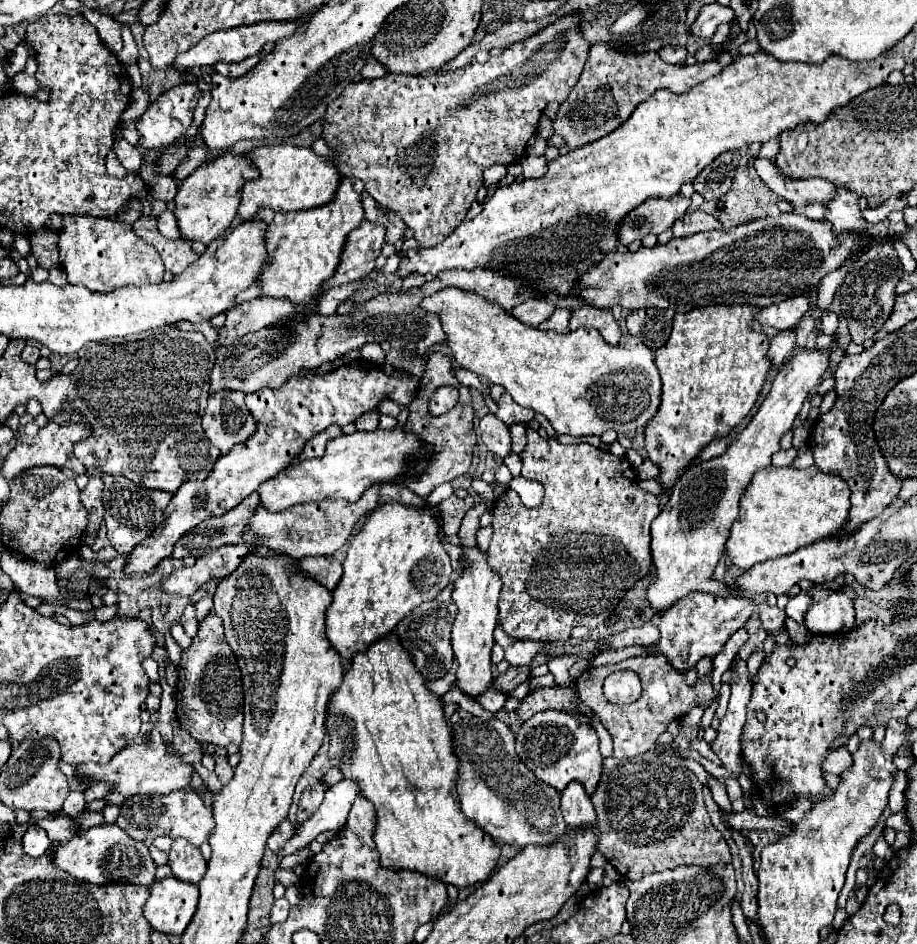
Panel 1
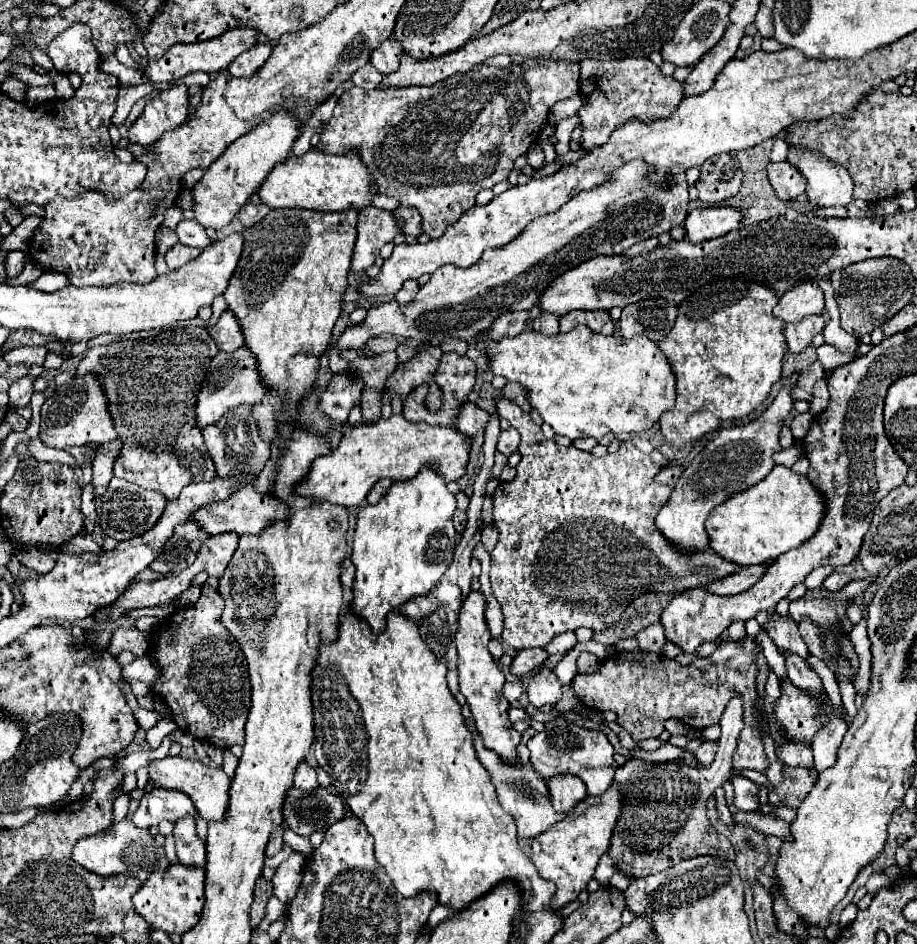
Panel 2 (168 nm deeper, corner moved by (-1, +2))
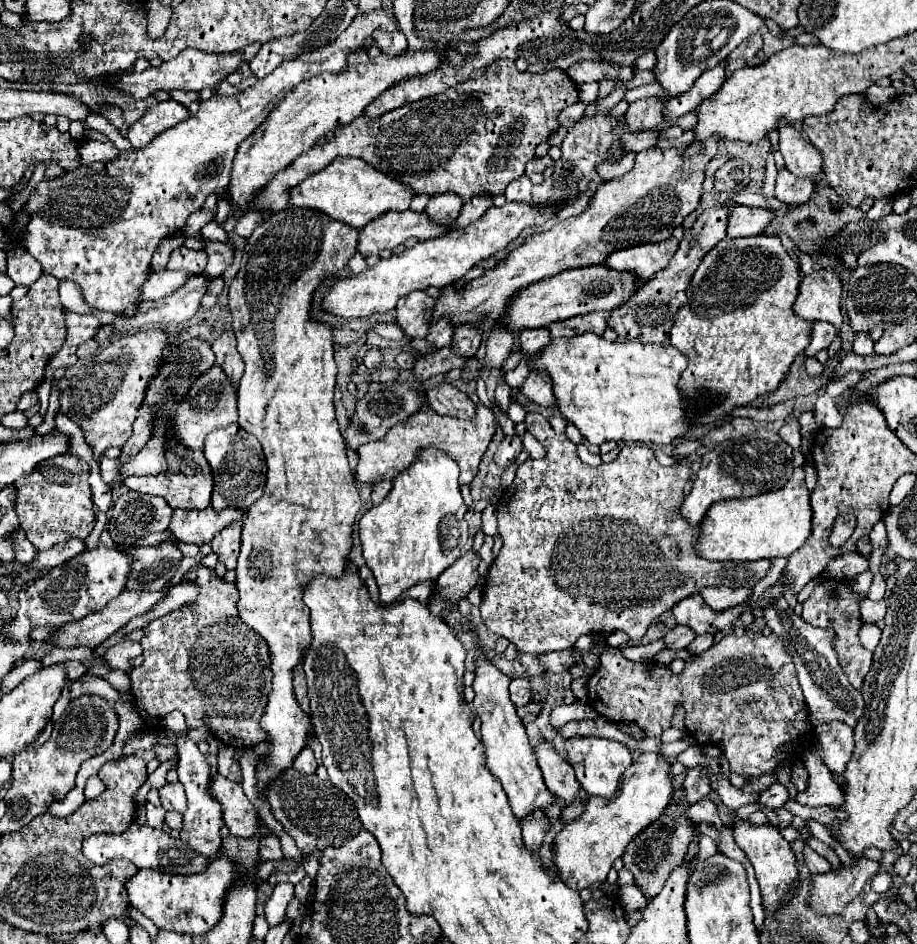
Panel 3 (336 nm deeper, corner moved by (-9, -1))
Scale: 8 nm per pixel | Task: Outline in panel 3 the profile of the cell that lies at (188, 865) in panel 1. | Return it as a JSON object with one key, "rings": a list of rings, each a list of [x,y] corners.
{"rings":[[[177,737],[175,741],[177,745],[177,755],[179,755],[179,763],[177,763],[177,773],[179,773],[179,781],[183,783],[185,791],[187,791],[187,811],[183,813],[183,829],[181,829],[181,841],[185,841],[187,845],[191,845],[191,849],[195,849],[197,853],[215,859],[215,853],[221,847],[221,827],[223,823],[223,809],[221,803],[211,795],[209,785],[211,785],[211,765],[207,763],[205,755],[197,749],[197,745],[189,739],[189,737]]]}

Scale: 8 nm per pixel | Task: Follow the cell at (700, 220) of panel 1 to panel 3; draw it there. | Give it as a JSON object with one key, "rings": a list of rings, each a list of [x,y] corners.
{"rings":[[[731,205],[731,219],[727,237],[751,237],[761,235],[775,221],[775,213],[769,209],[755,209],[747,205]]]}

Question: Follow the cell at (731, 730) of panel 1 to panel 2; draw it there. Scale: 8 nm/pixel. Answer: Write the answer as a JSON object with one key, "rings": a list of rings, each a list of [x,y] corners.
{"rings":[[[705,742],[701,748],[695,750],[695,758],[703,764],[703,766],[709,766],[715,758],[715,750],[717,750],[719,742]]]}

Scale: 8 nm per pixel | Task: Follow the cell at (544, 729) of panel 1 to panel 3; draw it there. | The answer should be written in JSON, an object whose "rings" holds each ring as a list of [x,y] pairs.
{"rings":[[[571,737],[565,743],[567,749],[567,761],[575,769],[575,777],[579,785],[589,795],[601,795],[601,797],[613,797],[619,785],[619,777],[623,771],[633,763],[631,751],[613,741],[613,739],[601,739],[601,737]]]}

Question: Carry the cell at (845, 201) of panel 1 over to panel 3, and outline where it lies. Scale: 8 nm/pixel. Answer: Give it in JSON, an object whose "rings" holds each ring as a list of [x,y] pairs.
{"rings":[[[779,121],[779,151],[785,159],[785,167],[797,177],[815,177],[823,171],[823,157],[819,151],[803,139],[803,135],[787,121]]]}

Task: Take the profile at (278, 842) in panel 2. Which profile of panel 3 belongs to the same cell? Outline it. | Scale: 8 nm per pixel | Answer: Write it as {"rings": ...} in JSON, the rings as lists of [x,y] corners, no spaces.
{"rings":[[[273,835],[263,837],[263,841],[259,841],[259,853],[261,853],[261,859],[263,861],[277,861],[277,859],[283,857],[281,843]]]}

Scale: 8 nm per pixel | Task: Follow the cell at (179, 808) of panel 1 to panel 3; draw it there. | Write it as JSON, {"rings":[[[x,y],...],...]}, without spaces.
{"rings":[[[165,783],[159,789],[159,797],[161,797],[161,805],[165,811],[179,811],[183,813],[187,809],[187,799],[183,793],[183,785],[177,783]]]}

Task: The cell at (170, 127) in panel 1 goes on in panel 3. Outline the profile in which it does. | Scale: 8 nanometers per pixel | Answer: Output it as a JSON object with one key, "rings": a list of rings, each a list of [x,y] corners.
{"rings":[[[163,101],[153,103],[127,131],[127,139],[131,141],[133,149],[143,149],[147,143],[151,143],[159,133],[165,129],[181,123],[189,117],[189,111],[185,105],[177,101]]]}

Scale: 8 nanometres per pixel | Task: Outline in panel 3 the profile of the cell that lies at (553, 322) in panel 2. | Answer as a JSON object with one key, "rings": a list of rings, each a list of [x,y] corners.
{"rings":[[[545,327],[523,329],[519,333],[519,349],[525,355],[533,355],[535,351],[547,347],[549,343],[551,343],[551,337],[549,337],[549,329],[545,329]]]}

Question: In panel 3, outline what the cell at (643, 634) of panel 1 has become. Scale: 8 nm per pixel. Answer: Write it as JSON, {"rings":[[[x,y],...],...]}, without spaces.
{"rings":[[[677,625],[673,631],[665,635],[669,649],[685,649],[695,639],[695,631],[687,629],[687,625]]]}

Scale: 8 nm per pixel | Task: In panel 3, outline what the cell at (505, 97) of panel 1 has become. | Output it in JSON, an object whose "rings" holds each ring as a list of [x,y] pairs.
{"rings":[[[501,59],[487,67],[487,71],[479,79],[471,79],[467,83],[461,83],[449,91],[445,91],[441,97],[427,97],[421,101],[415,101],[411,105],[403,105],[395,111],[389,111],[377,119],[369,119],[365,115],[357,117],[349,125],[341,125],[335,129],[335,139],[327,141],[323,145],[313,145],[309,151],[301,153],[293,165],[279,171],[275,179],[267,187],[259,191],[259,195],[253,197],[253,201],[247,205],[247,211],[269,211],[279,213],[291,207],[289,191],[299,185],[305,177],[323,171],[333,159],[337,157],[359,157],[367,163],[371,163],[375,169],[387,173],[393,179],[399,179],[401,183],[413,187],[419,195],[439,195],[445,191],[457,193],[463,201],[469,201],[475,195],[501,195],[505,187],[521,177],[525,173],[525,165],[529,159],[535,157],[535,147],[559,127],[559,113],[579,101],[577,87],[569,79],[569,75],[561,69],[551,69],[543,73],[529,73],[519,71],[515,63]]]}

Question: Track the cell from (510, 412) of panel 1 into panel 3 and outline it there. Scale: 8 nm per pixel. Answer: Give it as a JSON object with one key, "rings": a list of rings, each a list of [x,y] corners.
{"rings":[[[531,371],[521,387],[521,393],[537,405],[543,405],[543,407],[555,405],[551,377],[547,377],[547,373],[543,373],[543,371]]]}

